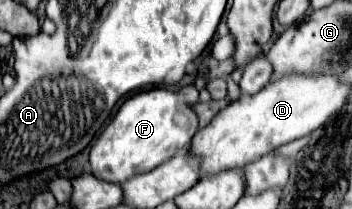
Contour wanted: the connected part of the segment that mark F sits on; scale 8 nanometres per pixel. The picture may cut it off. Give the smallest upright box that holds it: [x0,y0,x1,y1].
[89,86,199,184]

